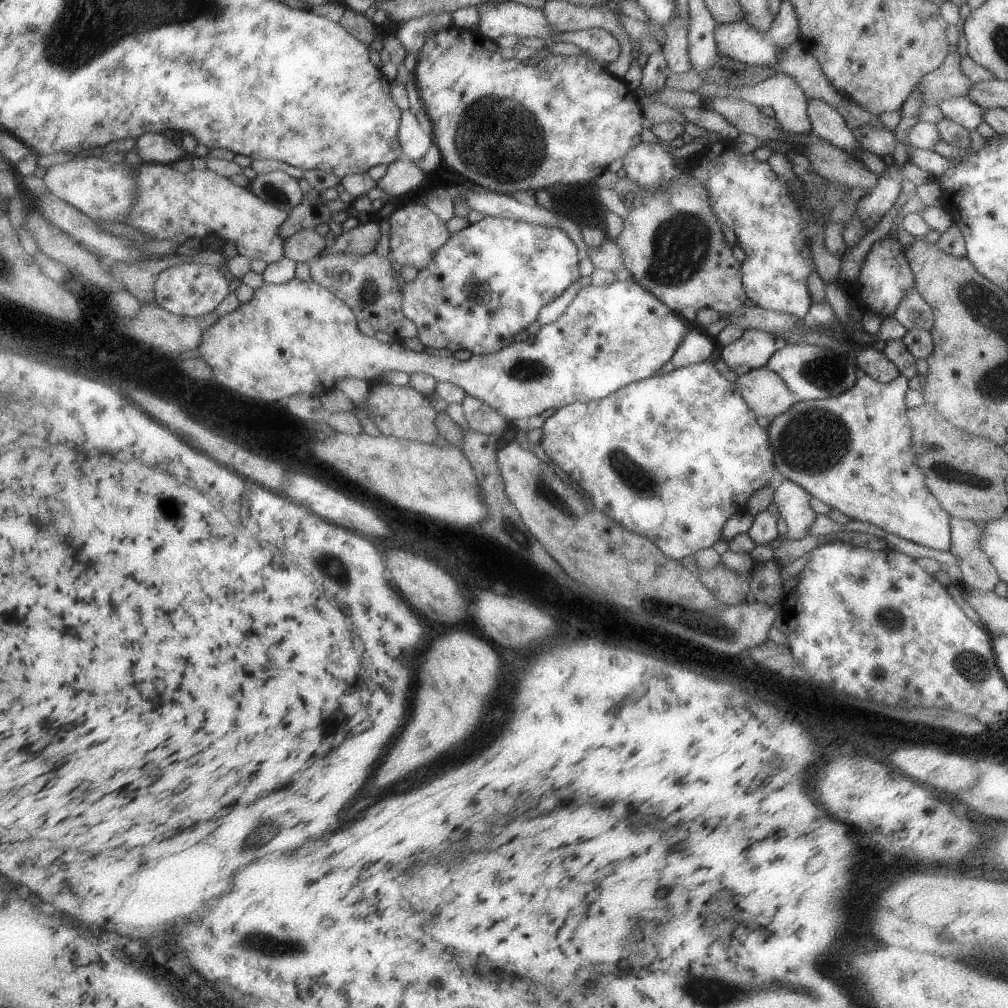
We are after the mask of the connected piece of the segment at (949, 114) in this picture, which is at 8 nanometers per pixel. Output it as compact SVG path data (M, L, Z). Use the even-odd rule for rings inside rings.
M966 95L960 98L949 98L939 102L939 109L946 118L963 126L966 130L974 130L984 122L985 110L979 107Z

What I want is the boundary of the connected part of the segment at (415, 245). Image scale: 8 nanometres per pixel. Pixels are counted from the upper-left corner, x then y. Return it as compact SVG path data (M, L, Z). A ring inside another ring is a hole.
M413 199L405 206L395 210L389 221L392 225L390 236L392 260L401 266L413 266L420 272L432 264L436 255L453 237L448 224L439 214L436 214L431 208L415 203Z

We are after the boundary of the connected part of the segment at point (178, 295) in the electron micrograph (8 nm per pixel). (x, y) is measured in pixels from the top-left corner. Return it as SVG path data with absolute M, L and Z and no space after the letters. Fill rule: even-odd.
M190 261L169 268L162 273L157 282L157 300L169 311L179 315L203 317L217 308L230 296L231 280L220 268L211 265L202 265Z

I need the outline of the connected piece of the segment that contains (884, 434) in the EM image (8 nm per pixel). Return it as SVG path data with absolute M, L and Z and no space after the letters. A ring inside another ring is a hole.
M860 373L846 392L825 399L799 400L786 412L772 418L767 429L768 442L777 471L831 509L836 508L853 520L866 520L910 542L949 551L951 516L927 487L925 472L917 463L913 447L913 430L904 403L908 381L904 375L898 375L889 383L881 383L869 374Z

